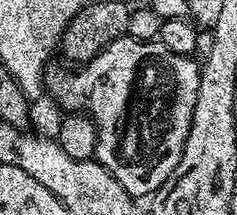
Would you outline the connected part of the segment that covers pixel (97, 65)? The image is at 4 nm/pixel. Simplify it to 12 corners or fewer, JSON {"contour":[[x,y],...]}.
{"contour":[[119,36],[46,92],[151,197],[182,158],[200,64]]}

